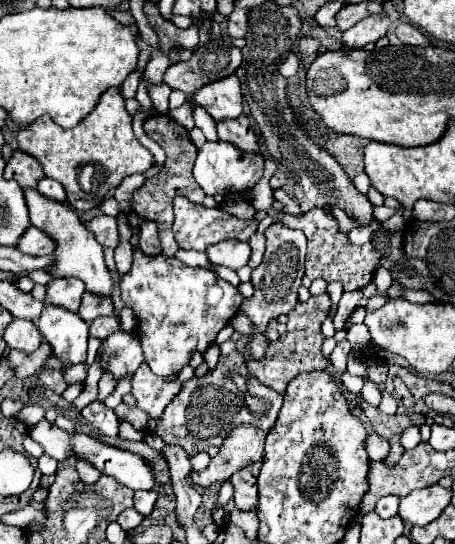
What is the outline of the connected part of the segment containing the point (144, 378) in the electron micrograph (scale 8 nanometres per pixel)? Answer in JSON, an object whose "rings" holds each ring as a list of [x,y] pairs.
{"rings":[[[141,363],[135,371],[131,385],[133,397],[137,399],[137,407],[151,415],[151,419],[159,419],[163,409],[171,403],[171,399],[181,391],[181,385],[193,377],[193,367],[185,367],[175,375],[173,381],[155,375],[147,363]]]}

